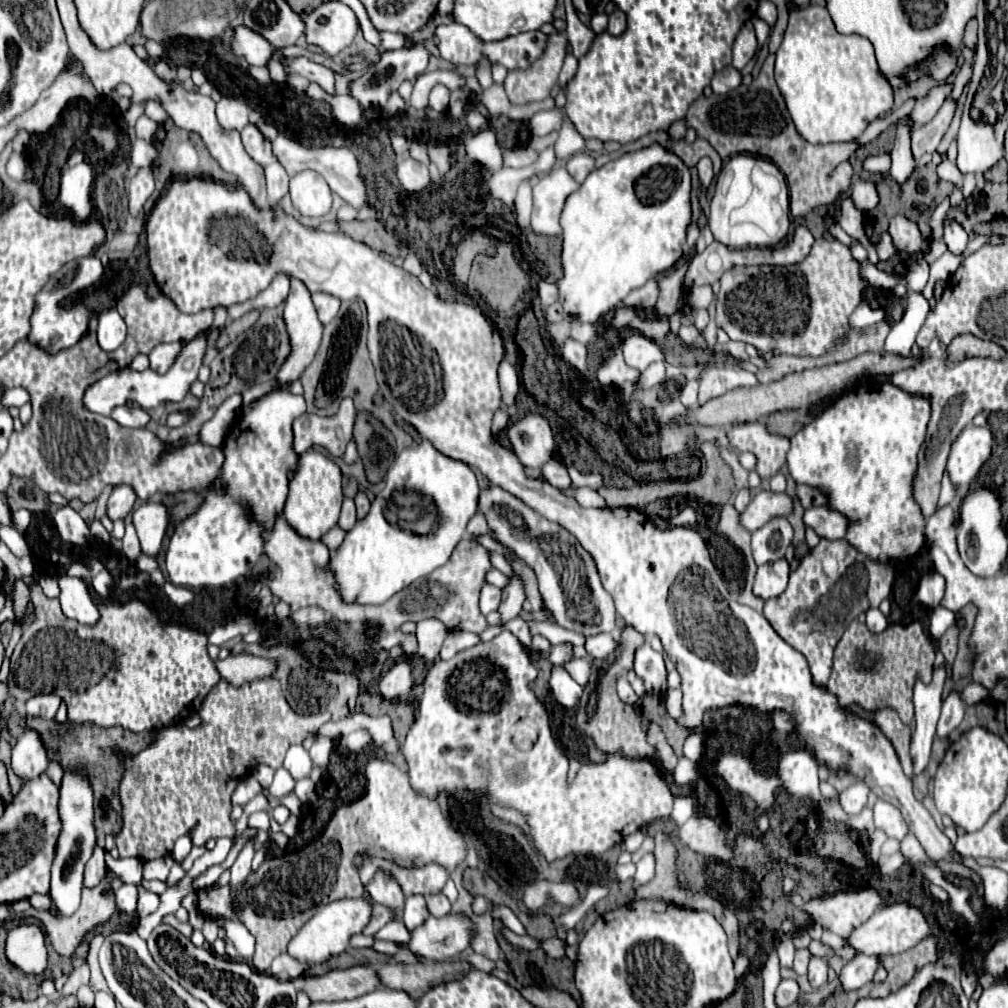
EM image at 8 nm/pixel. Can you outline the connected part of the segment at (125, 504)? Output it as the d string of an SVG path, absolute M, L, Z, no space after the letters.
M116 485L110 493L110 499L108 499L108 515L112 521L116 519L124 519L132 507L134 507L134 501L136 501L136 493L132 489L132 485Z

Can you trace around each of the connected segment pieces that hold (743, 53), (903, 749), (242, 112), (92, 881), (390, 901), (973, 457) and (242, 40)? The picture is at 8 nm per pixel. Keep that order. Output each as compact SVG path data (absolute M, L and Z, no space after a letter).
M746 21L746 25L740 29L736 41L734 41L734 59L732 65L736 69L744 69L744 65L752 59L754 51L756 51L758 43L756 43L756 35L754 35L754 27L750 21Z
M878 709L874 713L874 723L892 741L892 745L900 757L902 769L910 777L910 771L908 771L908 727L900 721L900 717L894 709Z
M222 97L222 101L216 105L218 123L228 131L242 131L248 125L248 111L248 105L234 97Z
M94 847L94 853L90 857L90 861L86 863L86 873L84 873L84 885L86 887L94 887L100 881L104 881L104 873L106 873L106 863L104 863L104 851L100 847Z
M376 873L376 877L366 885L368 893L372 895L374 903L380 903L384 907L394 909L394 919L402 917L402 907L404 907L404 893L398 887L398 883L388 877L386 873Z
M968 425L956 437L954 445L950 447L950 457L946 463L948 477L956 489L970 485L982 465L990 459L992 453L992 433L986 427Z
M236 25L230 29L232 29L232 39L230 43L226 43L226 47L232 55L246 59L248 65L266 67L270 63L276 51L274 45L270 45L270 41L266 41L260 33L246 29L246 25Z

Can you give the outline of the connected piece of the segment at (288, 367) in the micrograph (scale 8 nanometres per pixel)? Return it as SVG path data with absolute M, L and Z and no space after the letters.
M290 279L290 293L286 297L286 307L284 307L284 321L288 327L288 335L290 335L290 343L292 343L292 353L288 357L288 361L282 365L282 369L278 371L278 381L286 383L286 381L294 381L300 377L300 373L312 363L314 353L320 345L320 337L322 337L322 323L318 321L314 303L310 299L310 291L306 289L306 285L298 279Z

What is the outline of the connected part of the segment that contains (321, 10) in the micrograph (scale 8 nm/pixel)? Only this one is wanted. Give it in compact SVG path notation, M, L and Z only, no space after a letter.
M326 1L304 17L306 43L320 47L326 55L336 55L352 43L358 31L354 11L342 1Z

